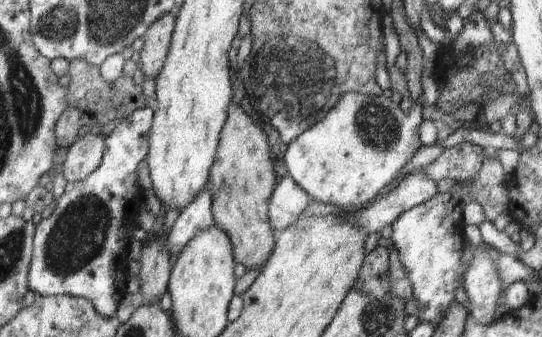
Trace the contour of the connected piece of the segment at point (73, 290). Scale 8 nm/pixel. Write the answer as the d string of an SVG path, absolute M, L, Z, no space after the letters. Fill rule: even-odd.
M140 108L118 124L106 137L104 155L98 169L82 181L67 183L63 194L56 200L53 213L35 227L27 285L37 296L81 297L94 304L98 315L116 316L116 308L125 293L128 277L125 265L128 263L128 246L132 238L130 226L137 224L137 216L144 208L144 189L138 183L137 168L150 151L148 138L153 117L151 108Z

